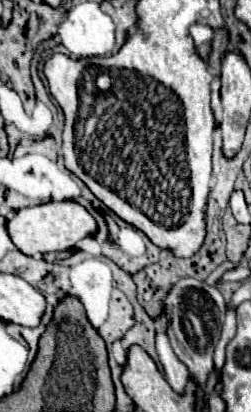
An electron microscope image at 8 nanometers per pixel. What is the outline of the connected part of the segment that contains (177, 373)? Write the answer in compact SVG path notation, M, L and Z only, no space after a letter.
M161 313L161 317L157 319L157 335L155 335L155 347L157 347L157 355L159 355L159 361L165 369L165 379L167 383L183 393L187 381L189 381L189 369L185 363L179 361L179 357L173 353L171 349L171 343L169 343L169 337L167 337L167 317L165 313Z

